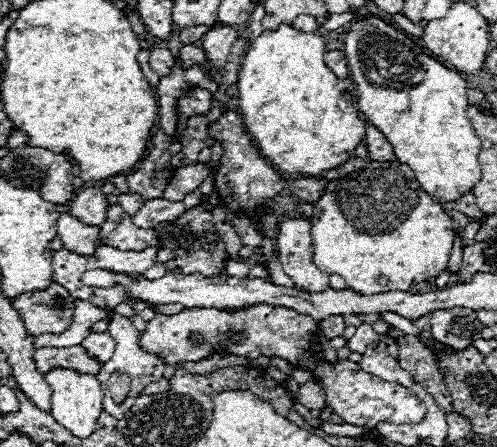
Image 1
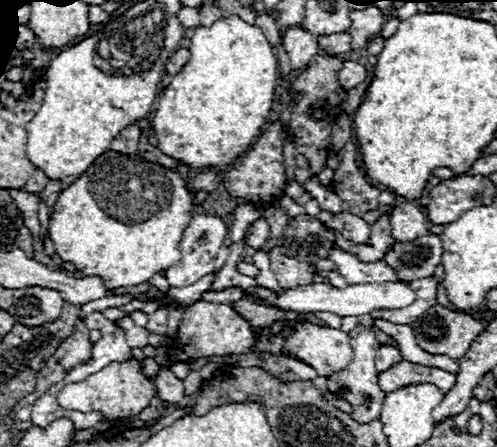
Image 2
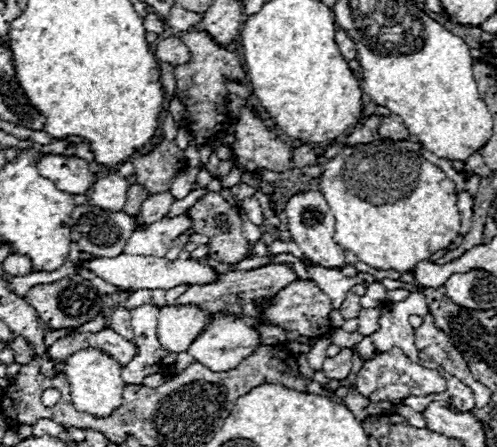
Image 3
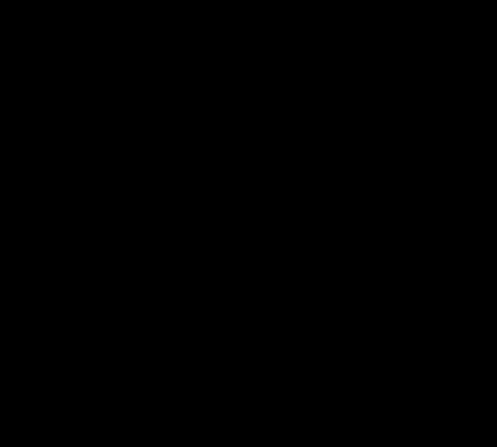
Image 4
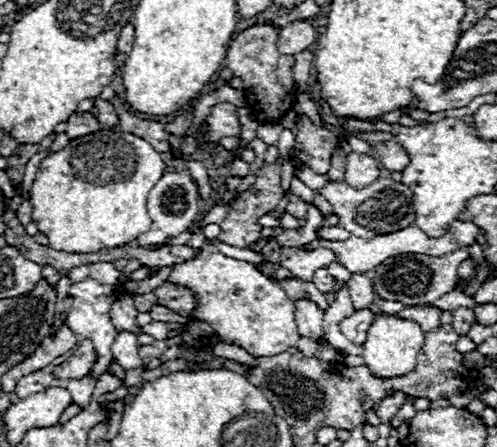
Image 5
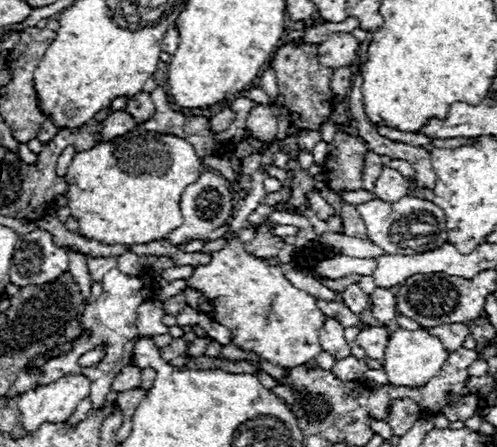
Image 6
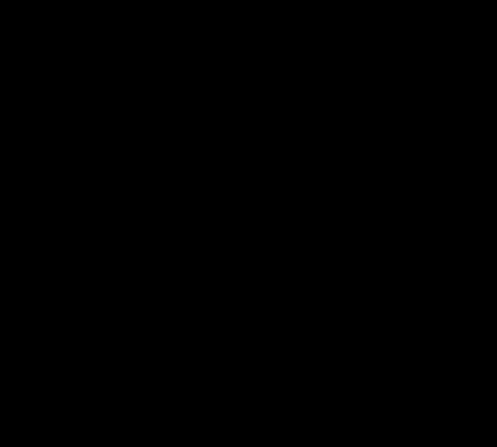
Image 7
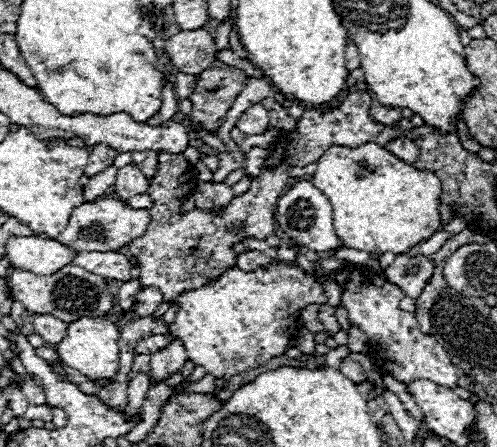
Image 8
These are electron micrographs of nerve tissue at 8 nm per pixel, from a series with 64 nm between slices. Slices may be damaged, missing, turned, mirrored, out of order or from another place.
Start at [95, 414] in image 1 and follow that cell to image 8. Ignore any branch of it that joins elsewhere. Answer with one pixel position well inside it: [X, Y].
[91, 346]

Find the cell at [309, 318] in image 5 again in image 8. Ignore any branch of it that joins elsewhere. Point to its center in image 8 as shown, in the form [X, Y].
[167, 361]

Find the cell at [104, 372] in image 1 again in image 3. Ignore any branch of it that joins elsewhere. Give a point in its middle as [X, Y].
[151, 359]

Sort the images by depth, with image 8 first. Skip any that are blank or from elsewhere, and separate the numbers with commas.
8, 6, 5, 3, 2, 1

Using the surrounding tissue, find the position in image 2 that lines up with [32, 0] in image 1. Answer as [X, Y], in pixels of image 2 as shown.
[488, 26]

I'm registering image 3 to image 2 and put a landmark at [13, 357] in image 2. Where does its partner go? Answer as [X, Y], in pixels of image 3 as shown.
[495, 347]

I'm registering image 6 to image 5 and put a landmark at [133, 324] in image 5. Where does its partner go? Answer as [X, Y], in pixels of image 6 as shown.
[156, 323]

